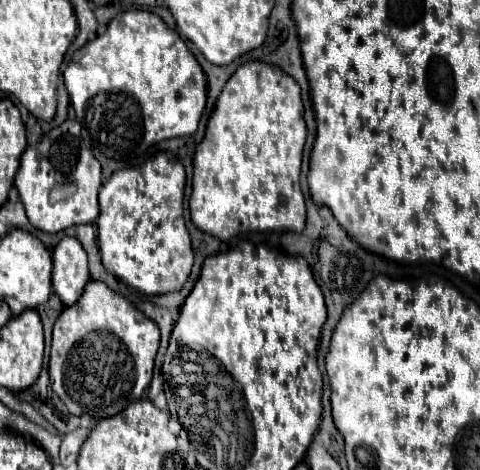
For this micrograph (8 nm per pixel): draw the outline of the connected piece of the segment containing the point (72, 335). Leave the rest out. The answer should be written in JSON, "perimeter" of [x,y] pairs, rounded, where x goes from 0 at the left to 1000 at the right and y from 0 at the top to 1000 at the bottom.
{"perimeter":[[[185,598],[160,649],[135,653],[110,696],[110,734],[102,802],[110,832],[131,849],[144,879],[185,883],[206,896],[252,879],[269,857],[294,849],[319,802],[319,768],[331,738],[331,696],[323,683],[285,662],[256,628],[231,619],[210,598]]]}

